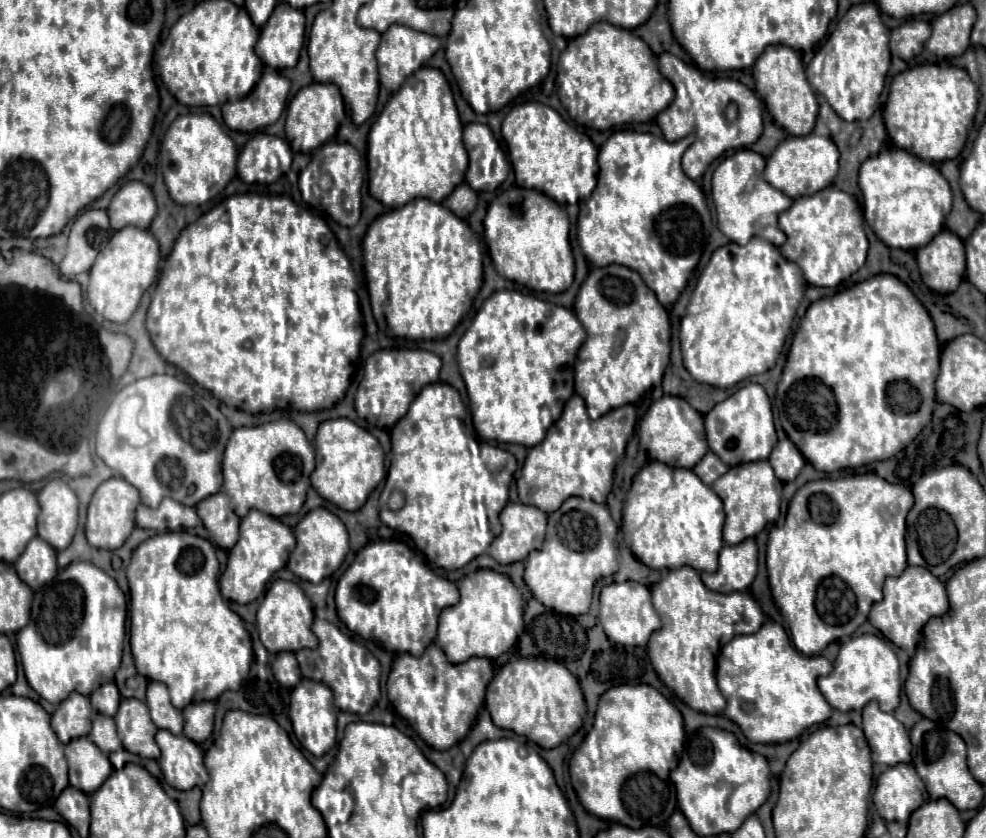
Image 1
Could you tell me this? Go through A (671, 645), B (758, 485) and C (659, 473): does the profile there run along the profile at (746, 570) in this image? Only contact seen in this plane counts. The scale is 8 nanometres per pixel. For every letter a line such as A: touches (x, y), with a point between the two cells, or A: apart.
A: touches (718, 591)
B: touches (740, 541)
C: touches (718, 562)

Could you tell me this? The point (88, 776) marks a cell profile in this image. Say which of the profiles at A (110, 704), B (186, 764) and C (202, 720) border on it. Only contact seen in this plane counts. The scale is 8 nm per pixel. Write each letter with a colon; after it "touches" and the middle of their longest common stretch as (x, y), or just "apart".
A: apart
B: apart
C: apart

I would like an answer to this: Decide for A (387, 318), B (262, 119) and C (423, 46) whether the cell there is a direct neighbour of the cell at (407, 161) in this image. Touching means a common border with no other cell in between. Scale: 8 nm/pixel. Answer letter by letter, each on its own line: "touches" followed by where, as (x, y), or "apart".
A: touches (416, 197)
B: apart
C: touches (406, 77)

